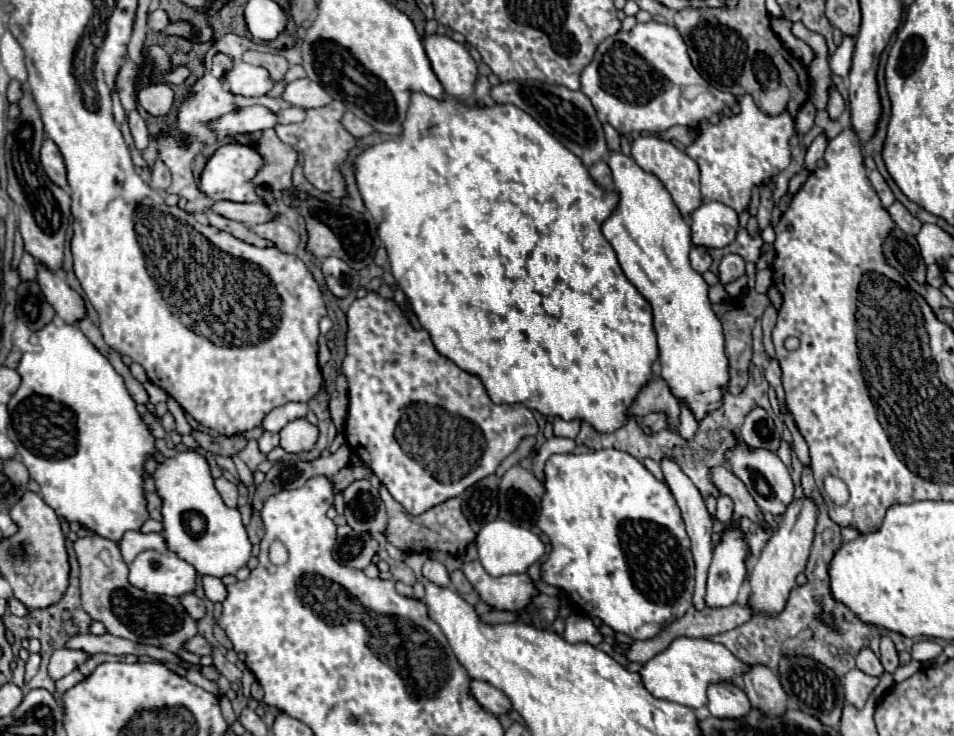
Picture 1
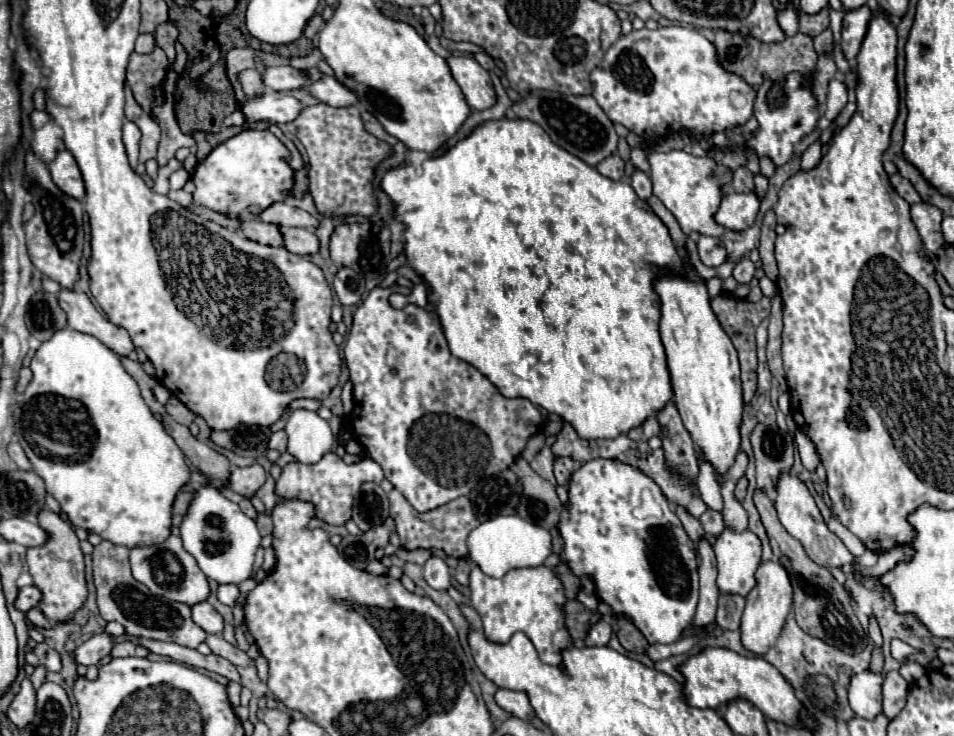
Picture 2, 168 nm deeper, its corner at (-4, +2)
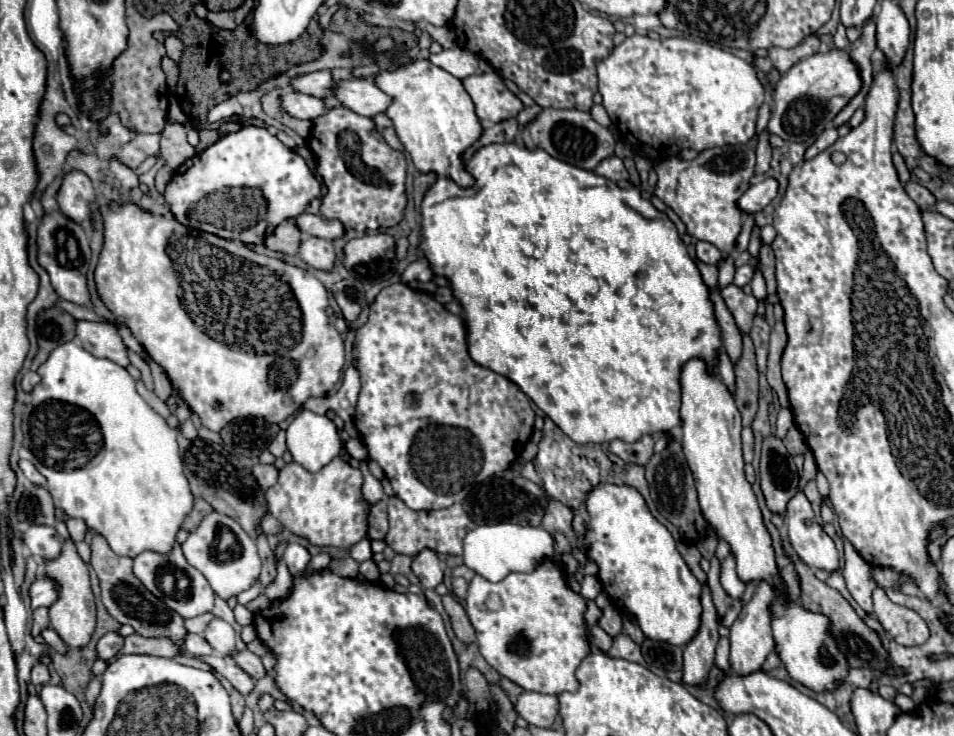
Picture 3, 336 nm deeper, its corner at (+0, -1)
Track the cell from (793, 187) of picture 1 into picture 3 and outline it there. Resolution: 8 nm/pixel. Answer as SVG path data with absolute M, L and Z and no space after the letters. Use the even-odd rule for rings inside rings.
M829 127L809 149L807 149L807 153L805 153L805 159L813 159L815 155L819 155L821 151L825 151L827 147L831 147L835 141L839 139L839 135L837 135L837 129L835 127Z

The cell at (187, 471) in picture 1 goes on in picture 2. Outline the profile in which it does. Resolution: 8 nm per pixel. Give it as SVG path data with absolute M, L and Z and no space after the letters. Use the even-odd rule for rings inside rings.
M201 486L195 490L179 530L183 548L197 560L207 578L215 580L217 584L239 584L251 576L261 534L255 520L245 516L239 504L227 500L217 488Z

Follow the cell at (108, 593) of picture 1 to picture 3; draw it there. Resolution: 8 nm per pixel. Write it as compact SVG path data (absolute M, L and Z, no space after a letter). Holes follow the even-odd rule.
M95 535L91 541L91 567L95 569L99 581L101 581L101 599L103 605L107 607L109 615L115 617L123 625L131 625L139 635L143 637L157 637L165 635L177 645L181 645L185 627L183 627L183 617L177 615L175 611L169 611L143 583L133 575L133 559L115 555L103 535Z

